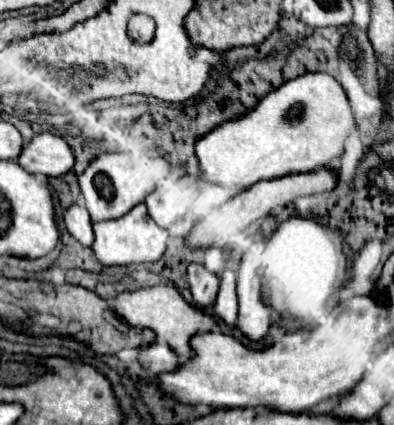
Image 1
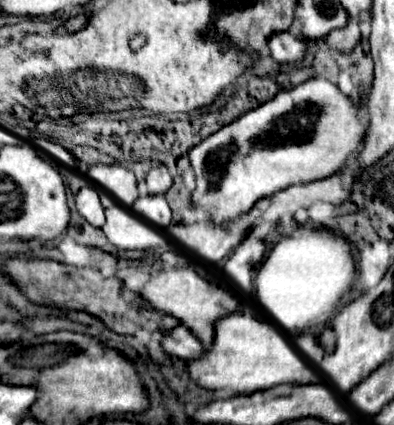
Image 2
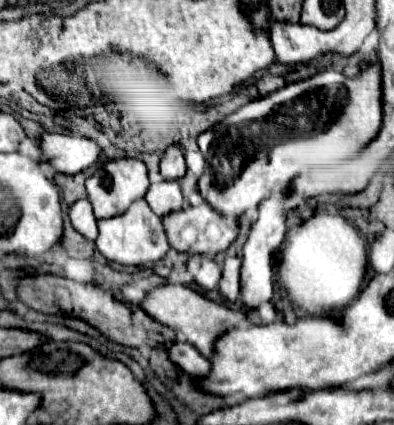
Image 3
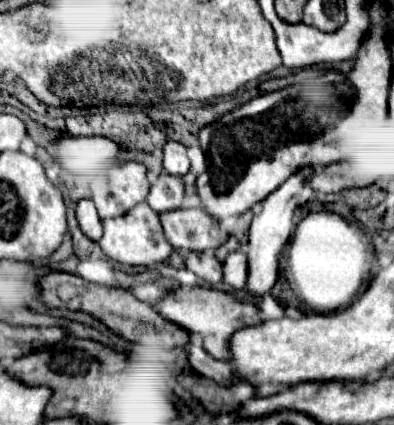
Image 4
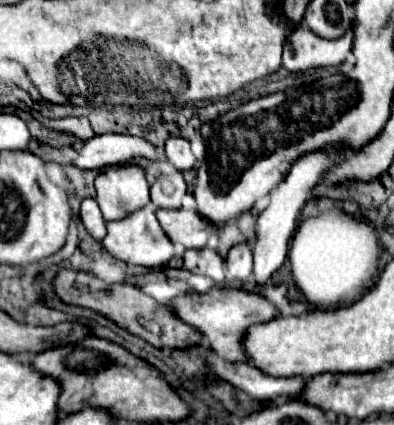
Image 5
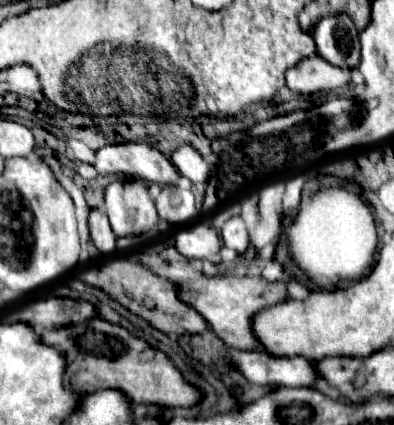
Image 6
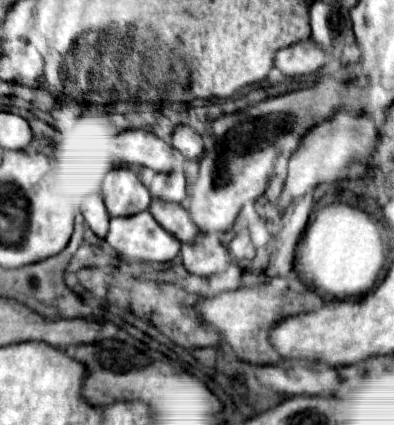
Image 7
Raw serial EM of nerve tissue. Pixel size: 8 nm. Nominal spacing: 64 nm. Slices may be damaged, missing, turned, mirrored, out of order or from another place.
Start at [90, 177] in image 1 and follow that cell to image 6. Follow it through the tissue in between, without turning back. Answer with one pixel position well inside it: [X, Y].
[130, 209]

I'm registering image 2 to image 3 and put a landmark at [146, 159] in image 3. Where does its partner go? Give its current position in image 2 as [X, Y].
[137, 169]

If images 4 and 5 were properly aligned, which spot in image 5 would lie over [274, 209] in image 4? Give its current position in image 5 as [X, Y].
[274, 209]

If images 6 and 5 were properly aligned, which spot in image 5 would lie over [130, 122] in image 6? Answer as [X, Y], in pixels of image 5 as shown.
[126, 111]

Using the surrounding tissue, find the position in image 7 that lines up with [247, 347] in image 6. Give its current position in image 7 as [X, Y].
[252, 360]

